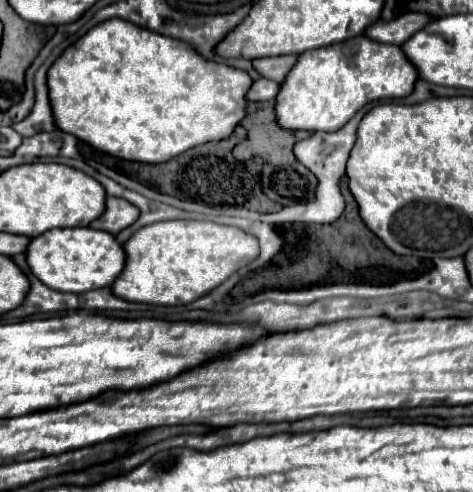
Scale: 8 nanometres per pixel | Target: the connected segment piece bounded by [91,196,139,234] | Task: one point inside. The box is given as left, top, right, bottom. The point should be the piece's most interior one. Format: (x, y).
(119, 214)

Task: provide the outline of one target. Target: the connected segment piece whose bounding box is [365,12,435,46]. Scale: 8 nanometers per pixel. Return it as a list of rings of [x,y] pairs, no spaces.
[[[407,12],[391,22],[375,22],[373,26],[367,28],[367,36],[377,40],[377,42],[385,42],[385,44],[403,44],[407,42],[407,38],[411,38],[411,34],[415,34],[415,30],[419,30],[419,26],[433,22],[435,18],[431,18],[431,14],[415,14],[415,12]]]

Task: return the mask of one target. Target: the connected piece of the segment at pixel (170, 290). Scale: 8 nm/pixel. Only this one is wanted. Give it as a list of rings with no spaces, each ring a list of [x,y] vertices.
[[[197,220],[155,222],[137,230],[123,248],[127,252],[127,264],[113,284],[115,296],[161,306],[189,304],[209,294],[259,256],[259,240],[253,234],[235,226]]]

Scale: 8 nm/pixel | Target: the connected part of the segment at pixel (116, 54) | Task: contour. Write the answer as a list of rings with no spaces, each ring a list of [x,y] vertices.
[[[119,18],[101,22],[69,46],[49,68],[47,84],[57,126],[111,156],[159,164],[205,142],[219,142],[233,134],[247,114],[251,76],[245,70],[199,58],[185,42],[143,30]]]

